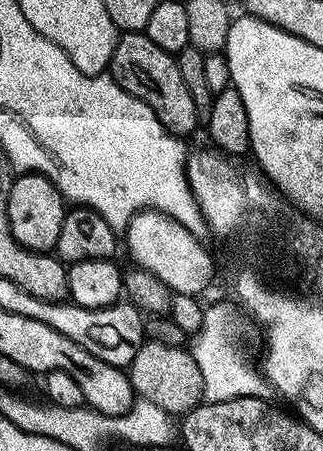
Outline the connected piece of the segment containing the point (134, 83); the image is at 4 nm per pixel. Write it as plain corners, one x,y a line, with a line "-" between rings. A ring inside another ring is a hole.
125,32
118,37
108,73
119,84
119,88
143,100
143,104
155,112
163,128
170,134
186,136
193,129
198,129
195,100
191,100
191,92
183,80
183,72
179,72
176,57
163,52
163,48
154,44
144,32

